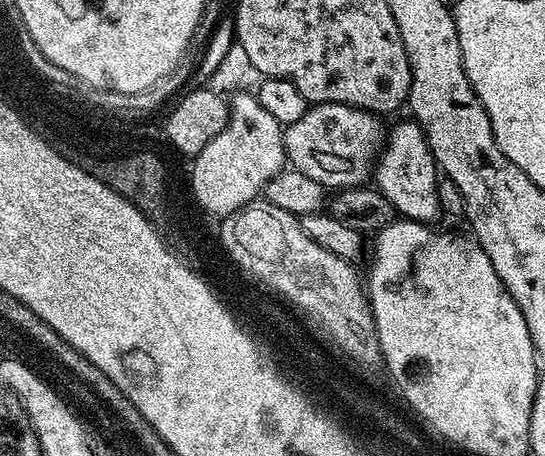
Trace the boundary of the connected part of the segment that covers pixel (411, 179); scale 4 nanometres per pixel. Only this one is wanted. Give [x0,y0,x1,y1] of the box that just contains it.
[374,120,442,224]

